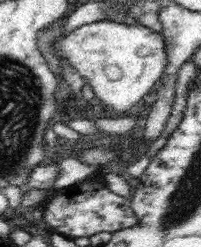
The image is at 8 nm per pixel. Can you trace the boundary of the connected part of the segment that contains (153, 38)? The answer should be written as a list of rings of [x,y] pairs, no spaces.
[[[103,19],[81,25],[56,39],[53,46],[56,56],[78,71],[78,75],[94,91],[95,97],[114,115],[130,111],[158,84],[168,58],[163,34],[139,22],[114,23]]]

